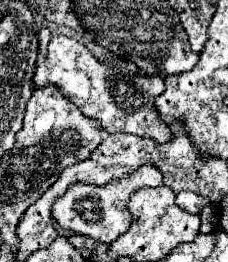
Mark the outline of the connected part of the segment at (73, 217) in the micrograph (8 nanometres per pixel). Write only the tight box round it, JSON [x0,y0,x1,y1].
[52,164,163,244]

